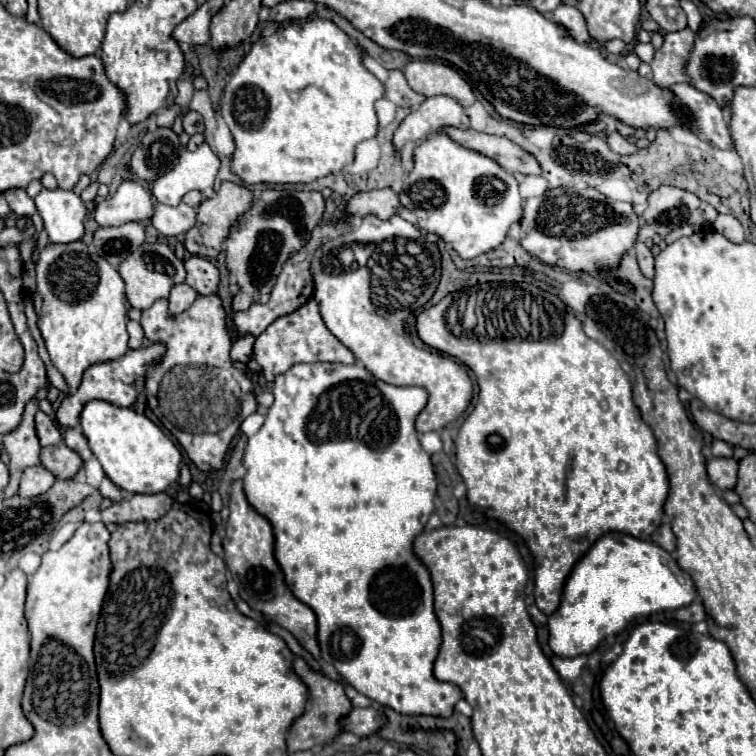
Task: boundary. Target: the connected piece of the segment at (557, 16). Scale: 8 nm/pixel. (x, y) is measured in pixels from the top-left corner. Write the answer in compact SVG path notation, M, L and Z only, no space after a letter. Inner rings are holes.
M560 4L552 14L552 20L562 24L570 36L576 38L576 42L590 42L590 34L586 30L586 22L584 22L584 16L580 14L580 10L568 6L568 4Z

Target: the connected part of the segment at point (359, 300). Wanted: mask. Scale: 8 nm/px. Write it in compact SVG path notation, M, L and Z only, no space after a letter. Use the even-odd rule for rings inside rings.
M368 214L368 216L364 216L364 222L356 230L350 230L344 236L340 236L338 240L318 248L316 254L312 256L312 268L310 270L312 270L312 278L314 278L314 300L320 306L320 314L322 314L324 324L356 356L356 360L362 362L376 378L380 378L388 384L394 384L394 386L420 386L420 388L428 390L430 400L428 400L426 408L420 412L420 416L416 418L416 430L420 434L440 430L446 424L454 422L460 414L464 414L464 410L468 408L468 404L472 400L472 380L470 380L466 368L462 364L458 364L456 360L448 358L448 356L416 348L404 336L406 316L410 314L410 310L422 308L434 296L438 280L440 280L440 250L438 250L436 244L426 240L424 232L420 232L414 224L406 222L400 216L392 216L390 220L380 220L374 214ZM386 240L396 240L396 250L394 250L392 262L390 262L392 264L392 278L386 278L386 276L382 278L380 272L376 272L376 266L356 266L356 268L350 268L346 272L332 272L330 262L326 264L326 260L332 260L332 250L334 248L348 246L352 242L382 244Z

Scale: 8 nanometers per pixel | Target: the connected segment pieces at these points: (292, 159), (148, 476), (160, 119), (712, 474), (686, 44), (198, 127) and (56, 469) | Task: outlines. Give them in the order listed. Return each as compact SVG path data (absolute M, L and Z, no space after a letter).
M312 18L304 24L290 22L280 26L270 38L254 42L226 84L222 98L220 116L236 142L232 172L246 184L306 184L352 164L354 148L378 132L374 102L384 96L384 84L362 64L364 54L344 30L326 18Z
M92 400L82 410L80 426L106 476L118 488L132 494L158 494L178 480L182 460L180 450L150 418L136 414L132 408Z
M172 104L170 108L166 108L166 110L160 110L158 114L156 114L156 122L158 122L158 126L164 126L164 128L170 128L172 124L174 124L174 120L176 120L176 116L182 112L182 108L178 106L178 104Z
M734 458L708 460L708 478L720 490L734 490L738 474L738 462Z
M684 28L680 32L670 32L664 36L664 44L660 50L656 50L656 56L652 60L652 78L658 86L670 88L678 82L690 82L690 78L684 72L684 66L688 62L688 54L694 46L694 32L690 28Z
M188 112L184 118L184 130L192 136L196 132L204 132L204 120L198 112Z
M66 444L60 446L46 446L40 452L42 466L48 468L56 478L72 478L82 468L82 458L78 452L68 448Z

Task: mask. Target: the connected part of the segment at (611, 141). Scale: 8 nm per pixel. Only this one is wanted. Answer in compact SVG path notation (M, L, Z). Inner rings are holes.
M616 132L614 134L608 134L606 142L612 148L612 152L616 152L616 154L636 154L636 150L638 150L634 144L630 144L626 138L622 138Z

